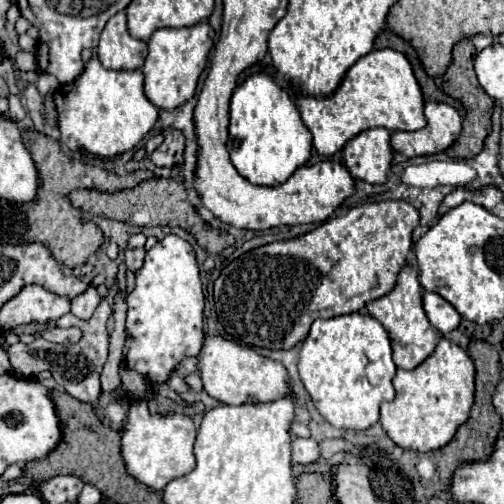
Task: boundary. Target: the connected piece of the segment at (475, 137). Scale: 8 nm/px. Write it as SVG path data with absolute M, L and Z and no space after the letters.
M464 38L460 40L454 50L452 50L452 64L448 66L446 74L444 74L444 82L442 82L442 90L456 98L456 100L462 100L464 108L466 108L466 114L462 118L462 134L460 138L446 150L446 154L450 158L472 158L476 156L482 146L484 146L484 138L488 136L490 132L490 116L492 116L492 108L494 108L494 100L480 88L478 80L476 80L476 74L474 74L474 56L476 56L476 48L472 44L470 38Z

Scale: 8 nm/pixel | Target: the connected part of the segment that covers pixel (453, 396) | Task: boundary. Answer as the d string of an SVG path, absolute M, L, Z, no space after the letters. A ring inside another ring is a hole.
M440 338L436 350L424 364L412 370L398 368L394 388L396 398L380 406L380 424L384 432L402 448L418 452L436 450L448 444L458 426L468 420L474 402L474 364L464 348Z

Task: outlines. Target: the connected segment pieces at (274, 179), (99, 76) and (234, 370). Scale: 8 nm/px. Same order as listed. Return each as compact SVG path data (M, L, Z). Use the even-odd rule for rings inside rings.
M254 74L244 84L240 84L232 94L230 104L230 126L228 126L228 142L226 148L230 152L230 160L236 170L250 180L252 184L260 186L280 186L284 184L298 168L302 168L310 160L312 150L312 134L304 126L298 108L294 106L288 90L280 88L270 76Z
M96 56L86 62L84 72L72 84L62 84L56 88L54 102L58 112L60 140L72 152L86 150L94 156L104 158L112 158L132 150L158 120L158 108L144 94L142 72L106 70Z
M208 336L204 340L200 352L200 376L204 382L204 390L224 404L262 404L280 400L284 396L294 398L288 372L280 362L264 358L252 348L240 346L222 336Z

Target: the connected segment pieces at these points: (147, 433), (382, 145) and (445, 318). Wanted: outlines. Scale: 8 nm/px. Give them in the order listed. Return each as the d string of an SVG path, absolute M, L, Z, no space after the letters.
M132 402L128 422L122 430L122 460L126 466L126 472L146 484L152 490L162 490L170 480L180 478L188 472L194 470L196 460L194 460L194 438L196 438L196 428L188 416L182 414L168 414L168 416L158 416L148 412L146 402Z
M368 128L348 140L342 148L342 162L356 180L382 184L390 170L392 146L386 128Z
M424 292L424 310L426 310L430 324L436 330L440 330L442 334L456 330L462 320L458 310L448 300L444 300L442 296L438 296L434 292Z

